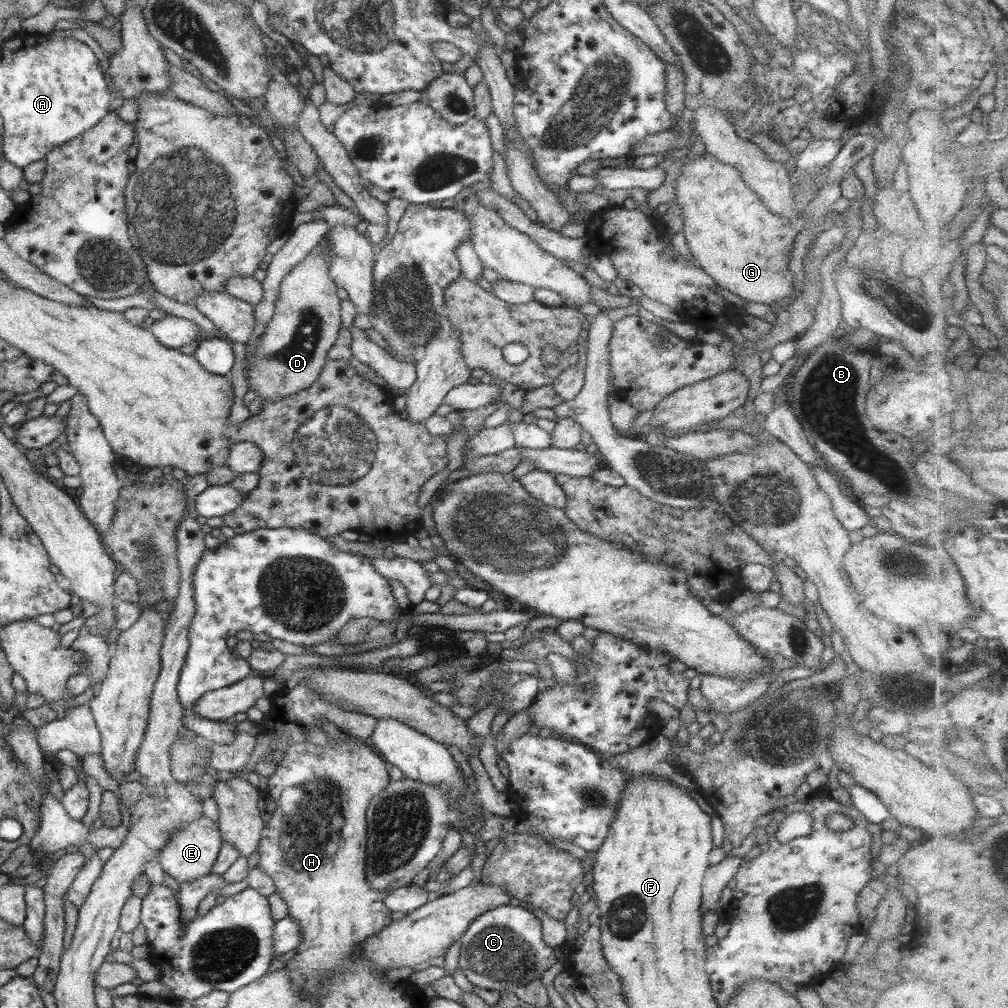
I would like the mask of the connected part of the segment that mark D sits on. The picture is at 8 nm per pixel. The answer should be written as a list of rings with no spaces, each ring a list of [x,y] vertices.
[[[322,239],[280,284],[274,316],[266,323],[266,330],[249,358],[249,370],[245,372],[249,389],[263,402],[286,399],[312,386],[328,361],[328,351],[338,340],[341,299],[328,274],[332,247],[332,241]]]

